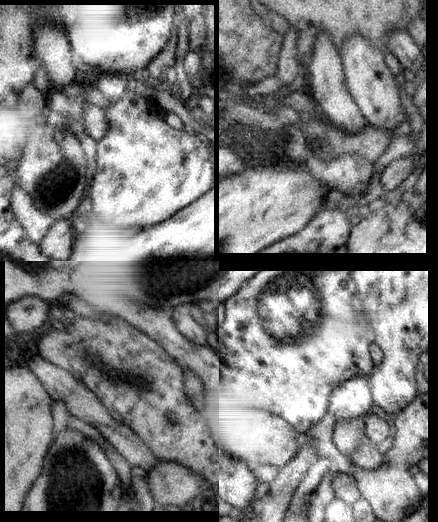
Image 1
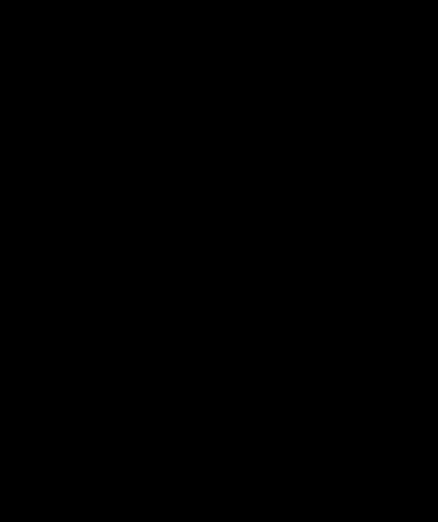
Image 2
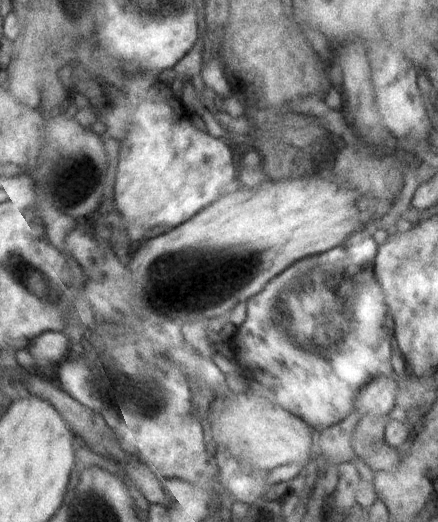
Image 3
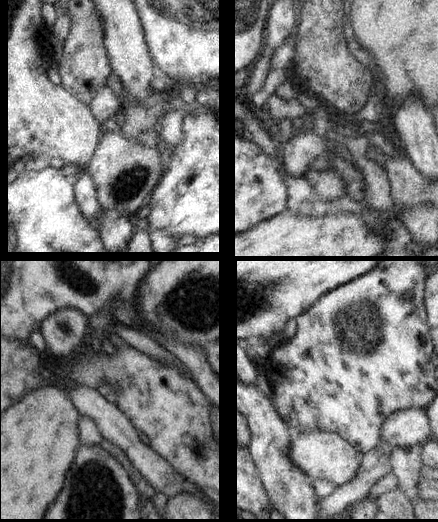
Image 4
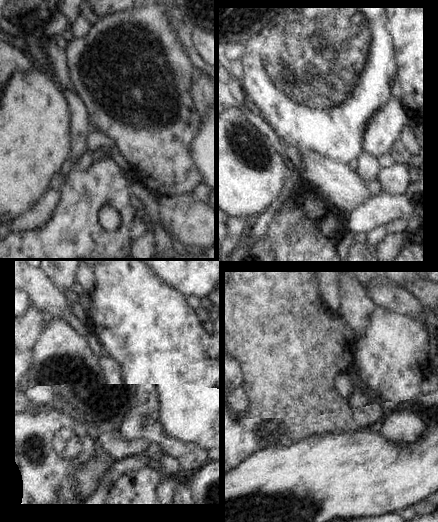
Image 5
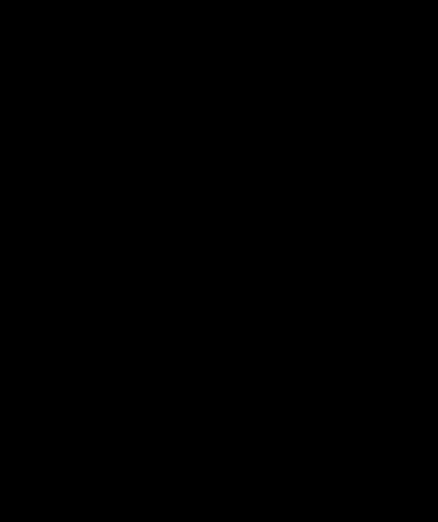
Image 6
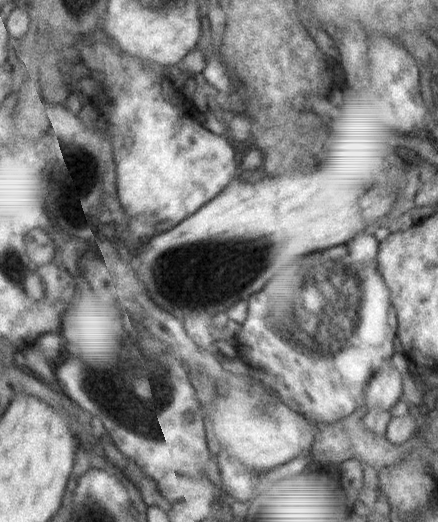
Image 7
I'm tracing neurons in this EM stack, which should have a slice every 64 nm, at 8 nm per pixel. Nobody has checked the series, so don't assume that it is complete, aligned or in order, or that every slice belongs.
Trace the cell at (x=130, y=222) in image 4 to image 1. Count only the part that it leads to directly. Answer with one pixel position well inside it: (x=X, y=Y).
(x=60, y=244)

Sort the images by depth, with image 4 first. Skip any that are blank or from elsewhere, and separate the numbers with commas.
4, 1, 3, 7, 5

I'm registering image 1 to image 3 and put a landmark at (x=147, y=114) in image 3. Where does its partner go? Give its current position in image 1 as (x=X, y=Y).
(x=123, y=112)

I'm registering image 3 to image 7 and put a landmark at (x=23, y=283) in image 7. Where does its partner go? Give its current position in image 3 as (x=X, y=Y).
(x=25, y=281)

